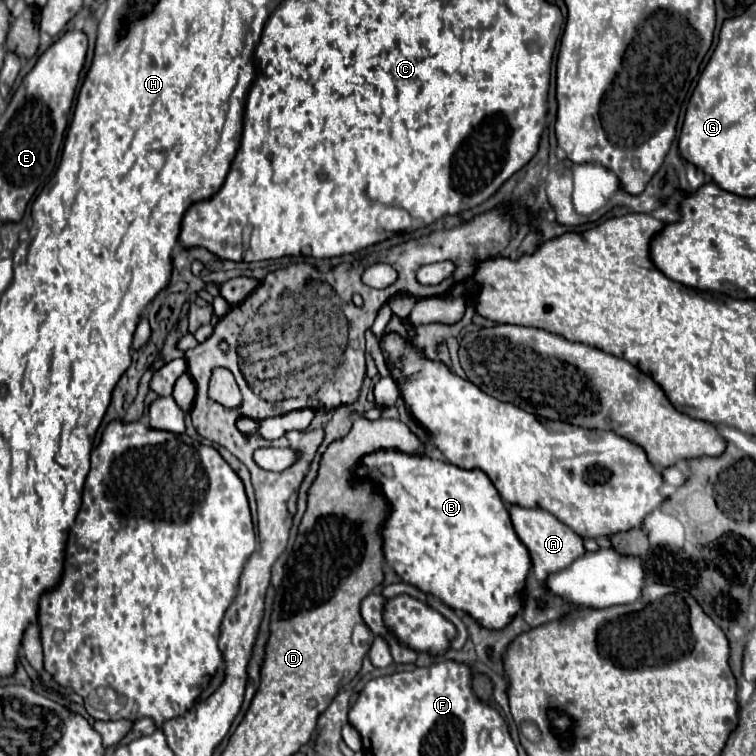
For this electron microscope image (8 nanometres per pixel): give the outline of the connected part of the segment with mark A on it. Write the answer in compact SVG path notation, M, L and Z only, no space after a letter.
M510 506L508 514L510 514L512 526L516 530L516 536L520 538L520 542L530 552L532 574L534 574L534 578L540 584L544 584L544 580L546 580L548 574L568 568L578 556L582 556L586 552L584 546L582 546L582 538L578 534L574 534L574 530L570 530L558 518L554 518L550 512L532 510L532 508L528 510L528 508L522 508L522 506Z

